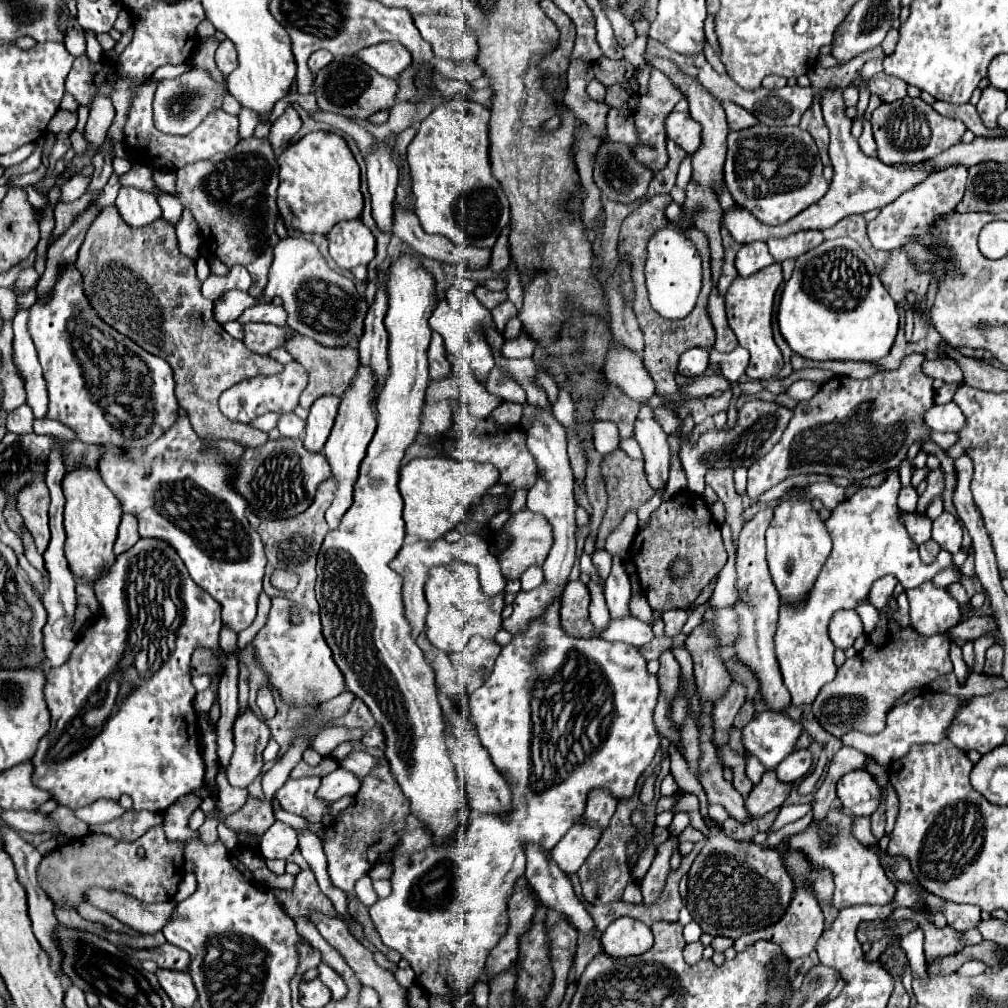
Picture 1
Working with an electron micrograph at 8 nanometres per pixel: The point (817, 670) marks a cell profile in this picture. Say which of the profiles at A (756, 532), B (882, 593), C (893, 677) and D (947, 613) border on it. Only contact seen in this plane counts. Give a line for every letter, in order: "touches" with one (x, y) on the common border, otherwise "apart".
A: touches (776, 657)
B: touches (871, 587)
C: touches (823, 686)
D: touches (919, 584)

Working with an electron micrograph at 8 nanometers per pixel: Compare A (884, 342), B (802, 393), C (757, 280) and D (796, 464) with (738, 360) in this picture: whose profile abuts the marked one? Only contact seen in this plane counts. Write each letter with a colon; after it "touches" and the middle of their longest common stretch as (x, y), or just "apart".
A: apart
B: apart
C: touches (748, 356)
D: apart

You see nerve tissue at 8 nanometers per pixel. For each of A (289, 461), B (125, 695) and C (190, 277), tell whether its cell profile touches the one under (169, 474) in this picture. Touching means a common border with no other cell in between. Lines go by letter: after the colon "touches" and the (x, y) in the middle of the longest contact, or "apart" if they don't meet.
A: touches (235, 486)
B: touches (188, 572)
C: touches (213, 440)

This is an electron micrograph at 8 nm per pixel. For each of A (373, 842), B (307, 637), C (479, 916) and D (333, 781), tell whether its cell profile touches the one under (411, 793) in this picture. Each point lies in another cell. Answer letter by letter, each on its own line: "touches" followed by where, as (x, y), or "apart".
A: touches (398, 784)
B: touches (331, 652)
C: touches (454, 835)
D: apart

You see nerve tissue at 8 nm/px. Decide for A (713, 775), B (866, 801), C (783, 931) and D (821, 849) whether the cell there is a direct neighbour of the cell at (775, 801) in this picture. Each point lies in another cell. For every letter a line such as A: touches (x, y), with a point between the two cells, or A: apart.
A: touches (746, 809)
B: apart
C: apart
D: apart

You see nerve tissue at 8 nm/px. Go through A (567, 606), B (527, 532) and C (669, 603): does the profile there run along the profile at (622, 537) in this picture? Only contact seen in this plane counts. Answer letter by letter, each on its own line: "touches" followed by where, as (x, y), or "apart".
A: apart
B: apart
C: touches (632, 543)

